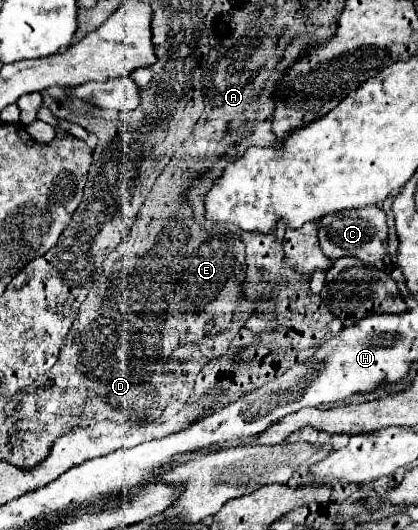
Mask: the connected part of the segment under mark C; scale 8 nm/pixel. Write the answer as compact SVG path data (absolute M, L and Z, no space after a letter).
M369 204L369 208L353 208L349 212L333 212L319 220L319 242L323 252L333 260L341 256L353 256L363 262L369 262L373 266L379 266L383 262L383 256L387 252L387 216L379 206Z

